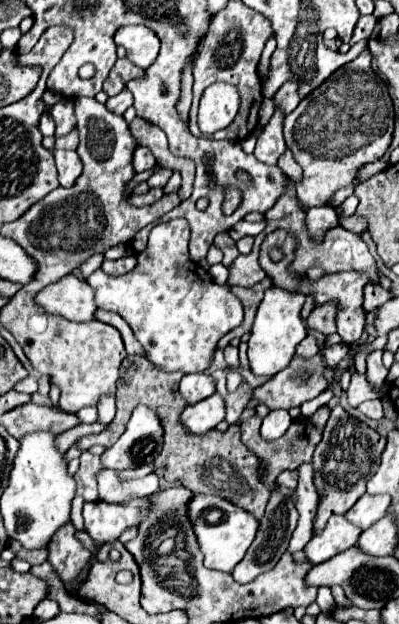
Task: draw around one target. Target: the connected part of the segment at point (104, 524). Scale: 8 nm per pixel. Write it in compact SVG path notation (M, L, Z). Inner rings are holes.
M136 498L126 506L112 506L102 500L96 500L92 504L84 504L83 519L86 524L86 532L96 542L108 542L116 540L122 530L128 526L136 526L142 516L142 506L148 504L150 498Z

